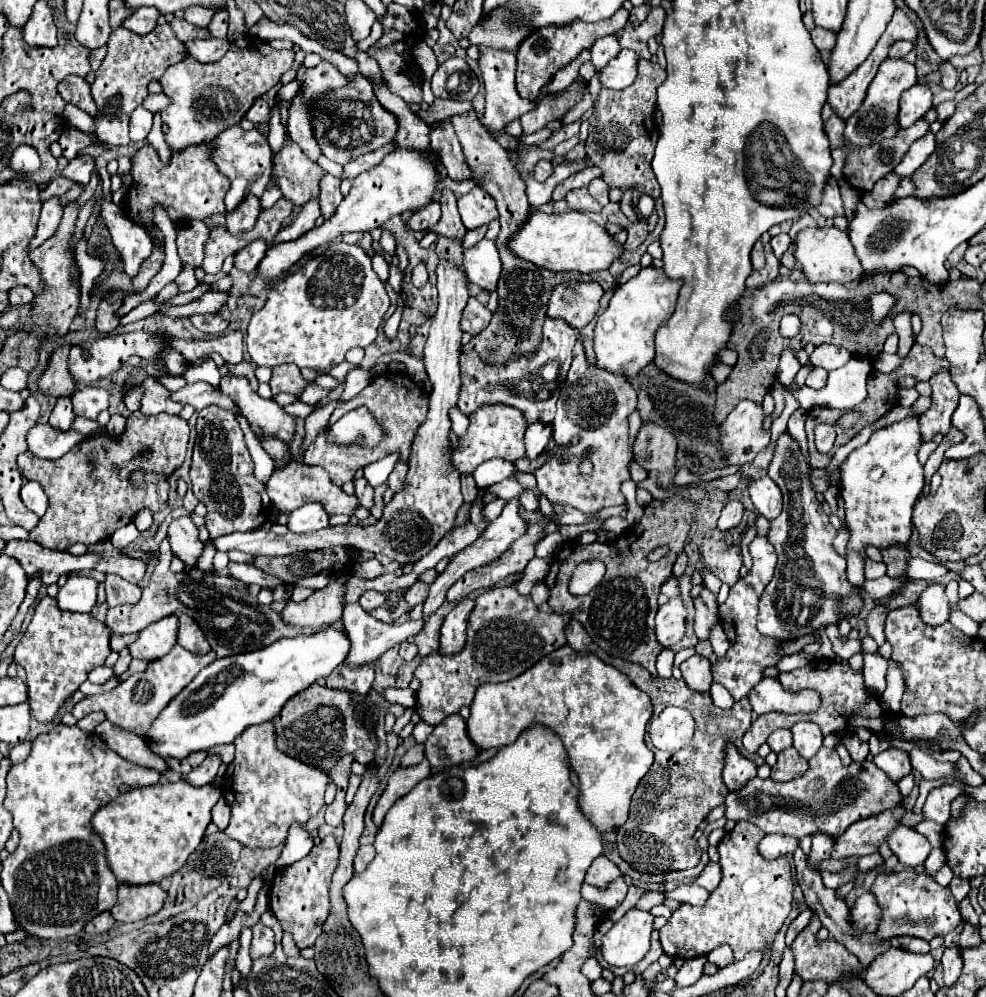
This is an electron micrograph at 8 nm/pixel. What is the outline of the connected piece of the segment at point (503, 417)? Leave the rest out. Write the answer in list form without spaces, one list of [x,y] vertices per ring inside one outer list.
[[[502,403],[482,405],[474,413],[470,413],[468,419],[470,419],[470,425],[468,425],[466,433],[458,437],[458,447],[452,447],[452,453],[450,453],[450,465],[460,475],[472,475],[480,463],[494,459],[494,457],[502,457],[502,459],[514,463],[516,459],[526,455],[524,433],[528,429],[528,423],[520,409],[502,405]]]

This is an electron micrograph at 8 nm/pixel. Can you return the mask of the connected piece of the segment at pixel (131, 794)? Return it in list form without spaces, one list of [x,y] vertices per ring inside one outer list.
[[[186,781],[168,783],[168,785],[152,785],[152,787],[140,787],[130,789],[126,793],[120,793],[114,801],[100,807],[92,817],[92,829],[102,839],[106,847],[106,861],[110,871],[116,875],[118,883],[124,885],[148,885],[148,883],[160,883],[164,877],[176,873],[186,859],[194,853],[198,843],[204,837],[204,831],[208,823],[212,821],[212,807],[216,805],[220,797],[220,791],[204,785],[204,787],[192,787]]]

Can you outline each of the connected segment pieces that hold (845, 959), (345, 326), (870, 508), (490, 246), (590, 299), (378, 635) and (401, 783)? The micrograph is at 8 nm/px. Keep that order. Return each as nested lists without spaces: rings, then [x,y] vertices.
[[[812,915],[810,925],[796,937],[796,973],[804,981],[834,981],[848,971],[862,969],[860,961],[846,951],[846,947],[834,939],[818,941],[816,933],[820,931],[822,923],[816,915]]]
[[[334,241],[322,255],[312,257],[304,267],[276,281],[268,291],[266,303],[256,311],[248,323],[246,347],[256,365],[276,367],[282,363],[294,363],[302,367],[316,367],[328,373],[334,365],[344,361],[346,351],[352,347],[368,347],[378,335],[378,327],[390,305],[386,289],[372,269],[370,257],[356,245]]]
[[[906,417],[906,419],[902,419],[902,421],[896,421],[896,423],[892,423],[892,425],[886,425],[886,427],[878,429],[878,431],[874,431],[872,437],[868,439],[868,443],[862,445],[862,447],[858,447],[858,449],[854,449],[854,451],[846,457],[846,461],[842,463],[842,479],[840,479],[840,487],[838,487],[838,489],[840,489],[842,501],[844,501],[844,513],[846,513],[844,523],[846,523],[848,531],[850,531],[850,539],[848,539],[848,545],[846,545],[848,581],[850,581],[852,585],[856,585],[856,587],[862,587],[862,585],[864,585],[864,561],[866,561],[866,547],[868,547],[868,545],[874,545],[874,547],[878,547],[878,549],[886,549],[886,547],[892,547],[892,545],[900,545],[900,547],[908,549],[908,541],[910,541],[910,535],[912,535],[912,507],[914,507],[914,503],[916,503],[916,499],[918,499],[918,495],[922,493],[922,487],[924,487],[924,471],[922,471],[922,467],[920,467],[920,463],[918,463],[918,457],[916,457],[918,449],[920,449],[920,427],[918,427],[918,419],[916,419],[916,417]]]
[[[482,239],[478,245],[464,251],[464,269],[470,283],[476,283],[486,291],[496,291],[500,267],[502,265],[494,241]]]
[[[562,283],[552,291],[546,317],[562,319],[570,327],[582,329],[594,319],[602,295],[604,291],[598,283]]]
[[[346,603],[344,605],[344,615],[342,615],[342,621],[344,621],[344,627],[346,627],[346,633],[350,637],[350,643],[352,643],[352,649],[348,653],[348,665],[362,665],[362,663],[370,663],[370,661],[378,661],[386,649],[394,647],[394,645],[400,645],[402,641],[408,641],[410,637],[418,635],[422,629],[424,629],[424,621],[404,621],[404,623],[392,623],[392,625],[386,625],[386,623],[380,623],[376,621],[374,617],[370,617],[366,611],[360,609],[358,603]]]
[[[424,759],[420,765],[414,765],[414,767],[398,767],[392,777],[388,779],[388,785],[384,789],[384,793],[380,795],[376,807],[374,807],[374,813],[372,813],[372,821],[376,827],[382,825],[382,819],[386,815],[386,811],[400,799],[404,797],[406,793],[410,793],[410,789],[414,785],[418,785],[424,777],[430,775],[430,763]]]

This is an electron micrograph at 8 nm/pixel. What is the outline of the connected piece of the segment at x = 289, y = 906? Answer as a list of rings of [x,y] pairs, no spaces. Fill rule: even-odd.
[[[326,835],[324,839],[320,839],[318,845],[312,847],[312,851],[304,859],[276,871],[272,879],[270,909],[280,921],[282,929],[292,935],[298,949],[312,947],[316,937],[322,933],[322,925],[330,913],[328,887],[330,887],[330,877],[338,865],[338,851],[340,849],[336,839],[332,835]]]

